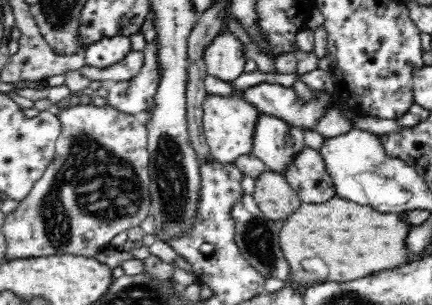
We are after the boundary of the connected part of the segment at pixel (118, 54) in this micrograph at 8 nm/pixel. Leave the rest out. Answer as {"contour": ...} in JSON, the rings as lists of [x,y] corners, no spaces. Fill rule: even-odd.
{"contour":[[[116,34],[112,37],[103,37],[96,43],[88,45],[82,54],[86,65],[104,69],[124,59],[130,50],[129,36]]]}

